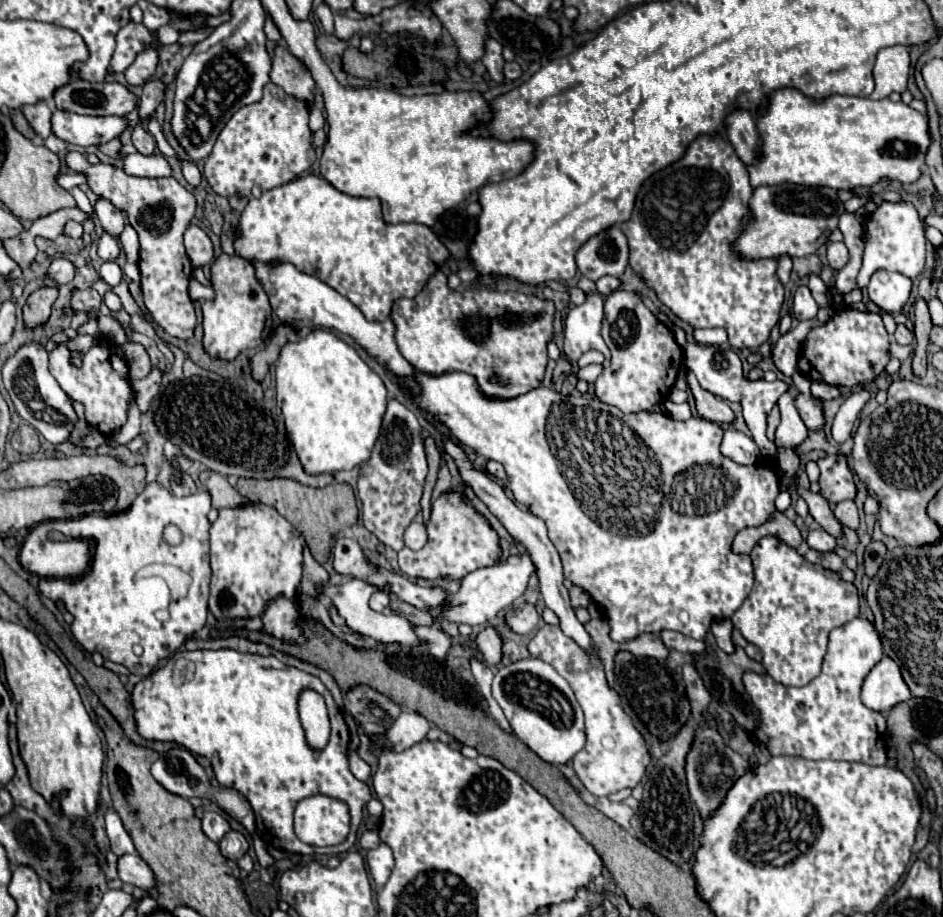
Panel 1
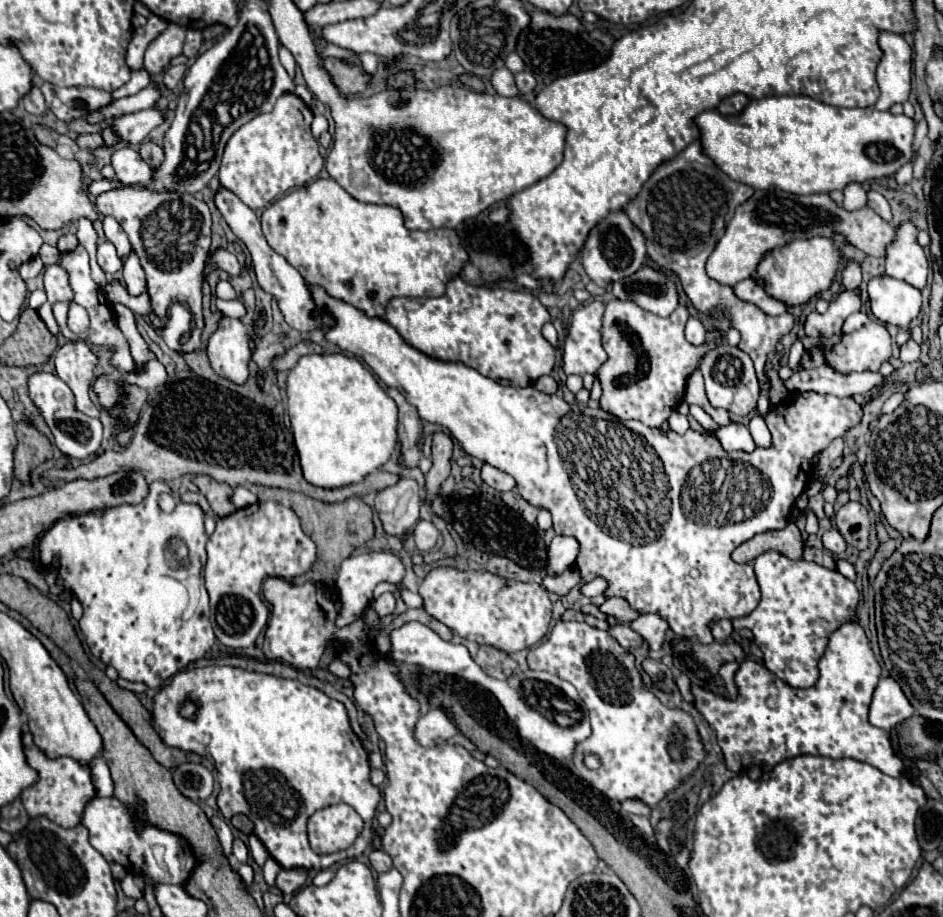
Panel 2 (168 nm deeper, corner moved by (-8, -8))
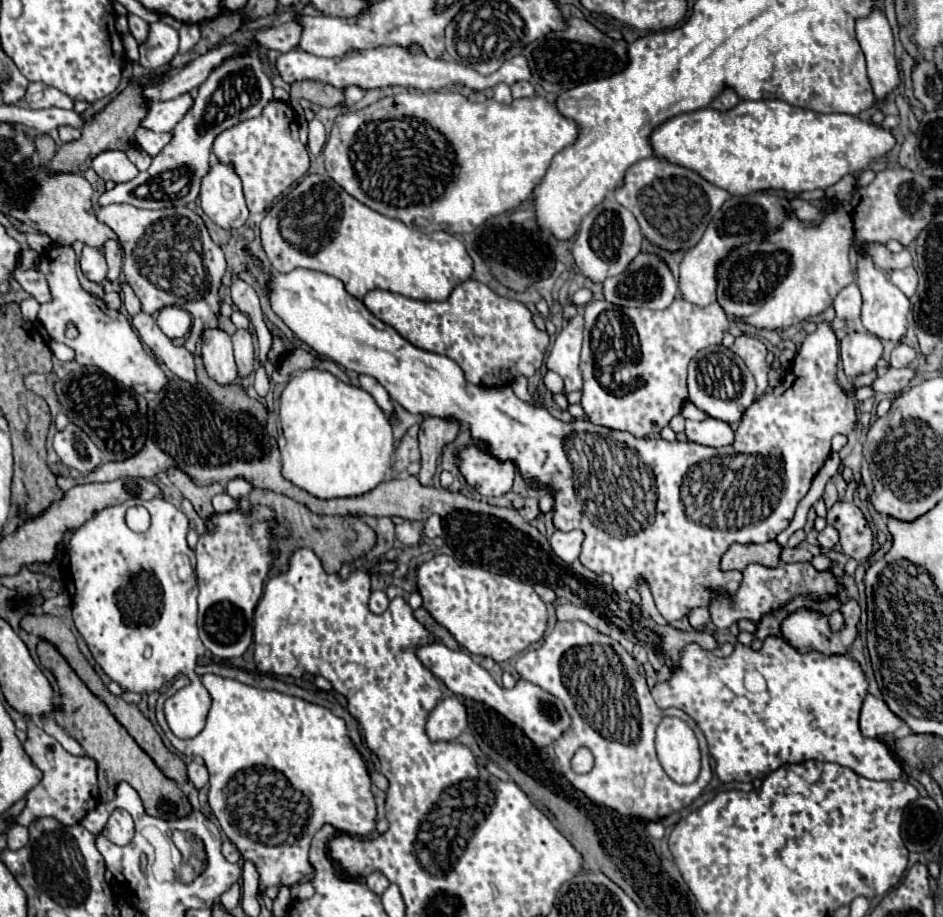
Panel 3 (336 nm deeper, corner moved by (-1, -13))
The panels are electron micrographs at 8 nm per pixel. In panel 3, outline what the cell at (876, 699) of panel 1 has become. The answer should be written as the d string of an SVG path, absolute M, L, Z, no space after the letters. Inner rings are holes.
M867 695L861 707L859 729L865 737L883 737L887 733L895 733L901 727L901 719L891 713L883 699Z

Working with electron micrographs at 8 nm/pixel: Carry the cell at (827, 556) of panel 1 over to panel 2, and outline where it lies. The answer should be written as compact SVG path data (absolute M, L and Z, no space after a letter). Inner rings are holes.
M806 548L806 550L804 550L804 560L812 560L812 562L824 566L824 568L832 568L832 570L836 570L836 560L834 560L834 556L832 556L830 552L826 552L826 550Z

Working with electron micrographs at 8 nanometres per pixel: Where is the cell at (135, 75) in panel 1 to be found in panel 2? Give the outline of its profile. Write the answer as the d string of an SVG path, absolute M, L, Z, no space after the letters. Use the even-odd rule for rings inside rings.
M168 24L168 28L148 46L144 54L144 70L150 76L162 74L170 66L170 60L182 54L184 38L186 38L186 30L182 26Z

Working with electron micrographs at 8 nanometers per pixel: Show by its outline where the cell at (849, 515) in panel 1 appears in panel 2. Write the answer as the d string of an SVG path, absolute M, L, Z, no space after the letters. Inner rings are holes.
M848 502L836 512L836 526L844 540L864 550L868 546L868 534L870 534L870 518L866 508L860 502Z

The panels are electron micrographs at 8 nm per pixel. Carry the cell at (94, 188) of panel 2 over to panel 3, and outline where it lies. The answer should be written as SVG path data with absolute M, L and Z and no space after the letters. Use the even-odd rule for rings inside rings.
M241 55L227 59L217 67L209 79L199 87L195 103L181 123L173 129L173 139L165 149L153 159L151 167L139 173L129 183L119 183L115 189L105 191L99 197L101 205L127 203L141 209L165 209L165 207L183 207L193 203L199 197L201 177L209 169L211 145L215 137L241 123L243 119L257 117L263 107L273 99L271 79L263 71L263 63L257 55Z

